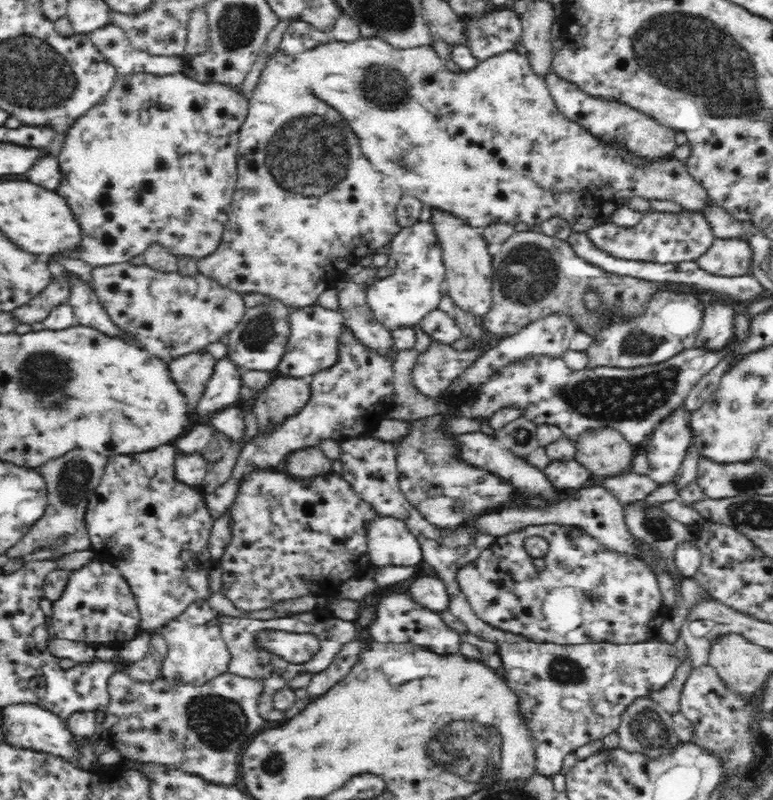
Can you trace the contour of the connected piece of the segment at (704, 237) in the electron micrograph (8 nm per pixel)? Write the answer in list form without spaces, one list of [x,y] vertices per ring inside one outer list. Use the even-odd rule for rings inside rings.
[[[680,210],[680,212],[643,213],[642,218],[631,227],[618,226],[612,221],[589,226],[585,235],[590,242],[612,256],[624,260],[658,261],[660,264],[696,261],[714,242],[710,221],[703,211]]]

